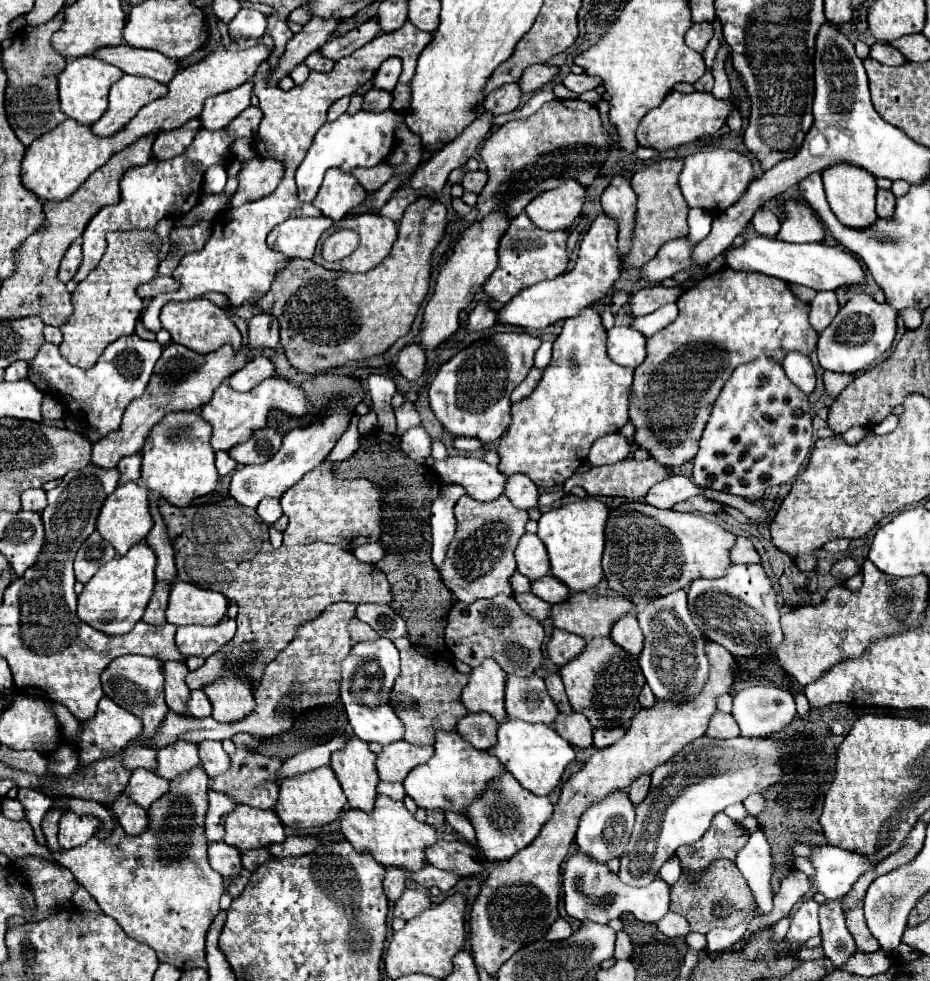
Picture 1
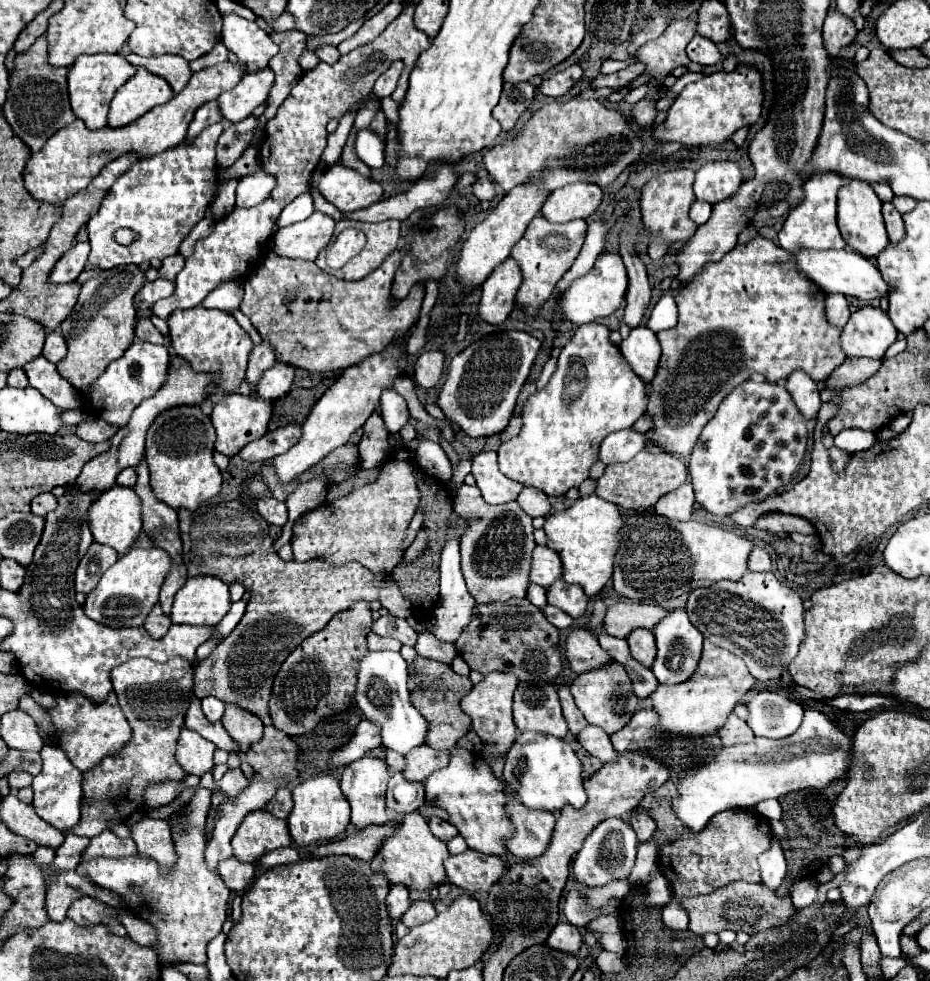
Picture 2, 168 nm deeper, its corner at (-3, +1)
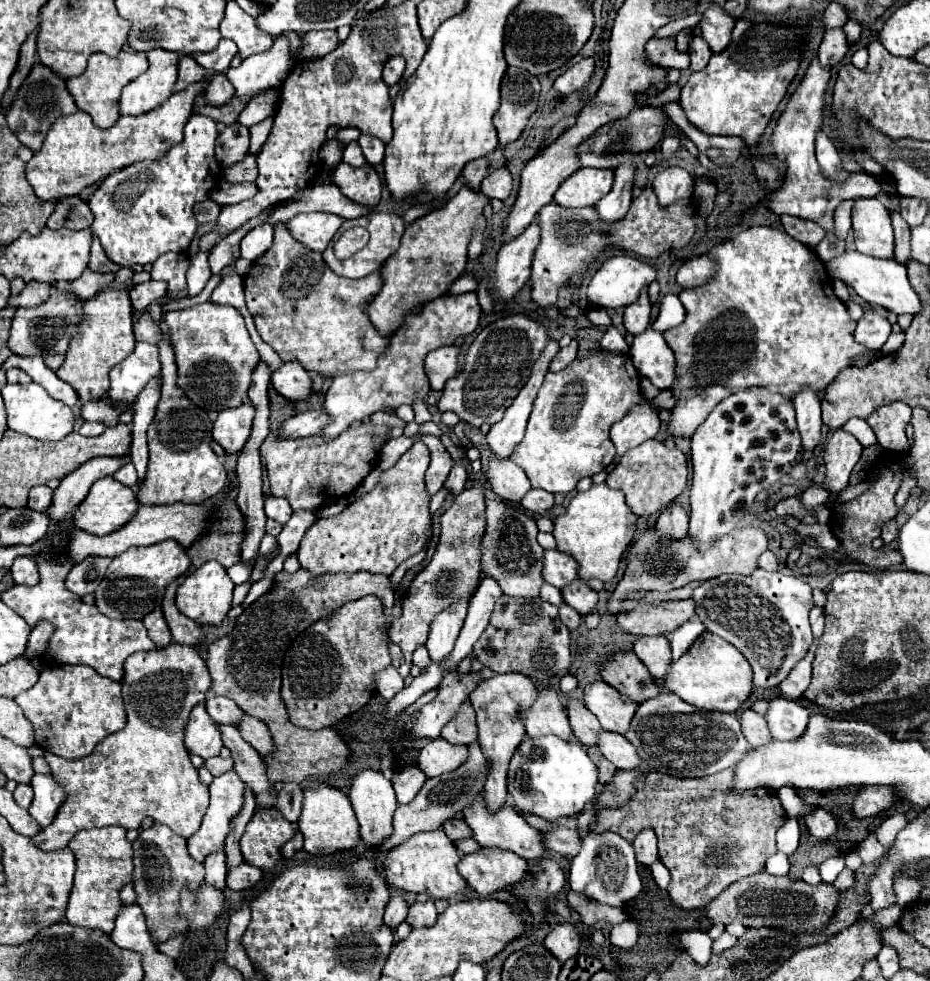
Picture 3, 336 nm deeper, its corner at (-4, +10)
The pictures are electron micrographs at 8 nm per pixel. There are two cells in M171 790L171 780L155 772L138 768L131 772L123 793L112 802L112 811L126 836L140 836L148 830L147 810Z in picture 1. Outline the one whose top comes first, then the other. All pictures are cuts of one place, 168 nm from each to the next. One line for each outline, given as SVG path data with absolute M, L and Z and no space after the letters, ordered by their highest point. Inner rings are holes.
M138 768L131 772L128 785L123 793L142 809L148 810L152 803L171 790L171 780L164 779L155 772Z
M121 793L118 798L111 803L112 811L118 818L118 823L126 836L140 836L148 830L149 818L148 812L134 801L130 800L129 795Z

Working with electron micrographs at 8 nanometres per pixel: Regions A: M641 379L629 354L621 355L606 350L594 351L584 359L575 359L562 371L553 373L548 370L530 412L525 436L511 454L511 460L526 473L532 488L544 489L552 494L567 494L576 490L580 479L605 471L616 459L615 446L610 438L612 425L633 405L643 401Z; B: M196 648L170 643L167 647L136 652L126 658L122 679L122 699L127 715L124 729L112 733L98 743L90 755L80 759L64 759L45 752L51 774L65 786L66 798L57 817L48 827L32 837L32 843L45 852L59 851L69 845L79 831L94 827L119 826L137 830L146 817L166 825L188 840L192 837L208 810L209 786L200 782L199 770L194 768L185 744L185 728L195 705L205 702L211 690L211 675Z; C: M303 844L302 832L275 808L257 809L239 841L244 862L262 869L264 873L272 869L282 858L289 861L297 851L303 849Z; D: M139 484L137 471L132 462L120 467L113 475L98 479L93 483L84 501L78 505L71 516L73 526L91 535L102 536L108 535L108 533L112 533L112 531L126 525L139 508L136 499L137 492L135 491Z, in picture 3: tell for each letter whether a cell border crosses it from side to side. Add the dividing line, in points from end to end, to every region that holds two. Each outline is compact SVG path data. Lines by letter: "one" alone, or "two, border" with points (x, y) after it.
A: one
B: one
C: two, border (296, 829), (280, 849), (283, 857)
D: two, border (110, 476), (113, 476), (122, 484), (135, 489)

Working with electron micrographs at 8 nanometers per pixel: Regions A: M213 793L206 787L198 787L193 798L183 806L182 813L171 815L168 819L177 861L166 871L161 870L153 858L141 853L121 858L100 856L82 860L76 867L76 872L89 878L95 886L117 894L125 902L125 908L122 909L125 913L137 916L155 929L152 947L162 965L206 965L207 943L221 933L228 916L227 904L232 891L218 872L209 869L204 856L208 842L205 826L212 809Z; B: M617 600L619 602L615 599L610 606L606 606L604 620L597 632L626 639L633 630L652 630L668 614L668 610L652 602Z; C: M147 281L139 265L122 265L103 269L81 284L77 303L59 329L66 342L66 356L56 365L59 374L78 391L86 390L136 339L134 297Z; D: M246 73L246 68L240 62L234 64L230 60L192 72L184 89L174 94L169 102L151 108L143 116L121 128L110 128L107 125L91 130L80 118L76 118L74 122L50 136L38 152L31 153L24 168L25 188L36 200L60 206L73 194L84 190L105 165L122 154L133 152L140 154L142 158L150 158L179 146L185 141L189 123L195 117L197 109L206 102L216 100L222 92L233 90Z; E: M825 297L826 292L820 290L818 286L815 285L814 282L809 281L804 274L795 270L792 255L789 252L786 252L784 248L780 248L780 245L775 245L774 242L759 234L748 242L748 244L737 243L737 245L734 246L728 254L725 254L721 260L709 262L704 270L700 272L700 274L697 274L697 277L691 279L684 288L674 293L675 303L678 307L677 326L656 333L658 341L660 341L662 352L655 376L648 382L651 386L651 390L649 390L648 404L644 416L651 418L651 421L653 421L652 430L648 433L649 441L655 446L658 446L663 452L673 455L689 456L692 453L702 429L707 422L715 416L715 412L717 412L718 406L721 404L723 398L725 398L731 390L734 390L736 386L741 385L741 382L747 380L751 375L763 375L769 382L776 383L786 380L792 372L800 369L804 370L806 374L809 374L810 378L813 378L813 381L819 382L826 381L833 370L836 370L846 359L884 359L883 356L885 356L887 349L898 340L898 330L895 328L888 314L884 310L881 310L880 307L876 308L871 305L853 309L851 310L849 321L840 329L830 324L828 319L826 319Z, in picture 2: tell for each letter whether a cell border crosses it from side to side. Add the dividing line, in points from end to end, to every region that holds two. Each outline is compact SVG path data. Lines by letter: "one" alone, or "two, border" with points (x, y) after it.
A: one
B: one
C: one
D: one
E: two, border (841, 329), (838, 336), (838, 344), (846, 358)

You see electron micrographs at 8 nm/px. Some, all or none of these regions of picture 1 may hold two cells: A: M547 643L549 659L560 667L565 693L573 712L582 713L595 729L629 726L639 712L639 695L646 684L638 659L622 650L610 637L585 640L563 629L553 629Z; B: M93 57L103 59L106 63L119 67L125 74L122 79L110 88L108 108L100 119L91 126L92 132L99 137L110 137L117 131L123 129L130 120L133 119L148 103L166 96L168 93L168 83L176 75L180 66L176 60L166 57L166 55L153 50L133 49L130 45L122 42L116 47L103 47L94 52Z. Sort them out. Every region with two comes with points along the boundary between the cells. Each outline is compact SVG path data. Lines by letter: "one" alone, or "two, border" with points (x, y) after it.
A: two, border (587, 640), (584, 648), (560, 668)
B: two, border (125, 74), (148, 76), (167, 85)

